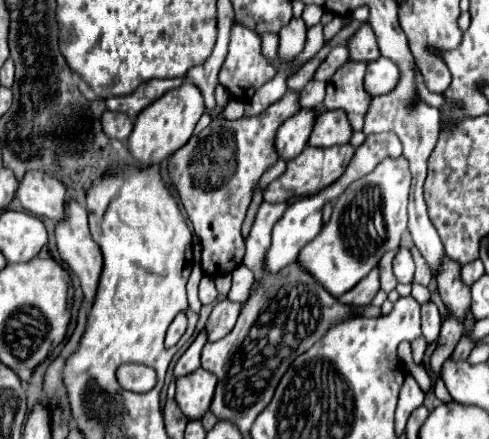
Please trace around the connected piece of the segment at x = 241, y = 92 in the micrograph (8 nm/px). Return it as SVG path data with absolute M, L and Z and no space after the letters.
M234 23L232 25L232 33L230 33L230 47L228 47L228 55L226 61L218 73L218 83L224 85L232 97L240 99L240 101L248 101L266 81L270 81L276 75L276 67L262 55L262 41L260 35L248 31L246 27Z

